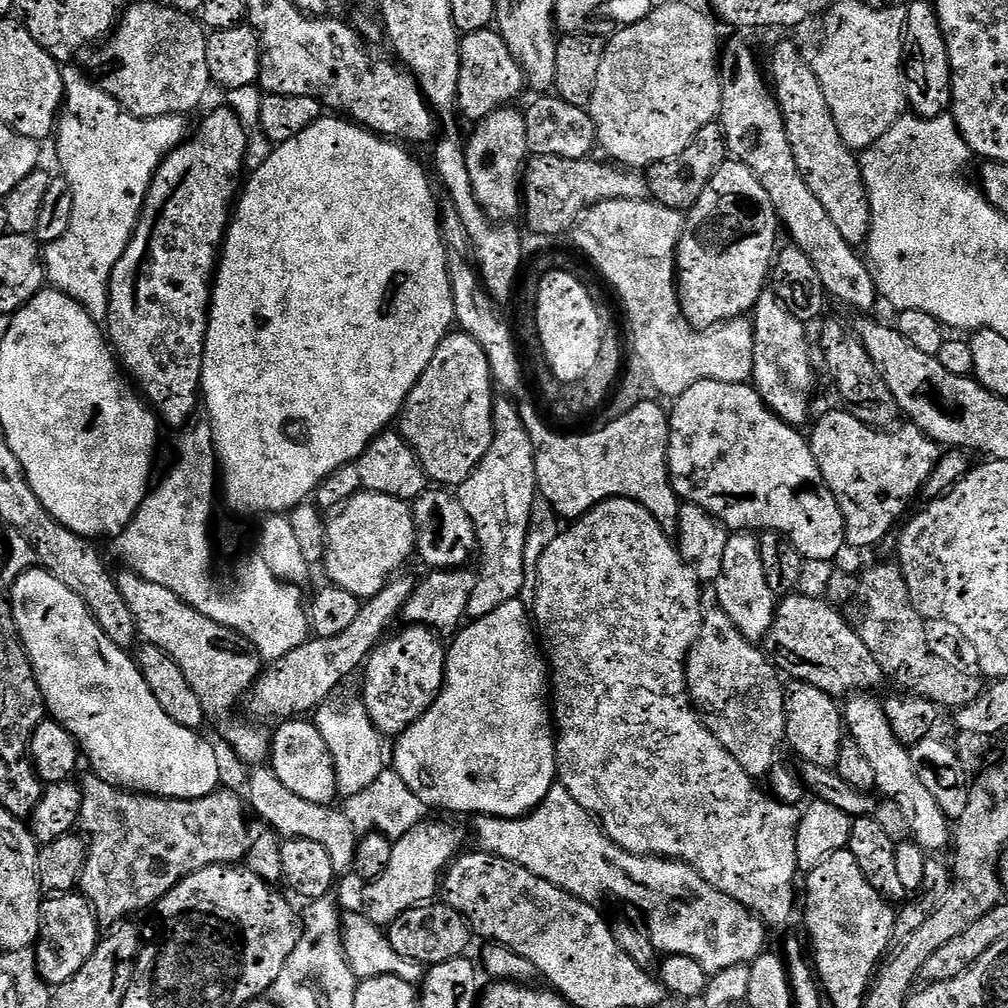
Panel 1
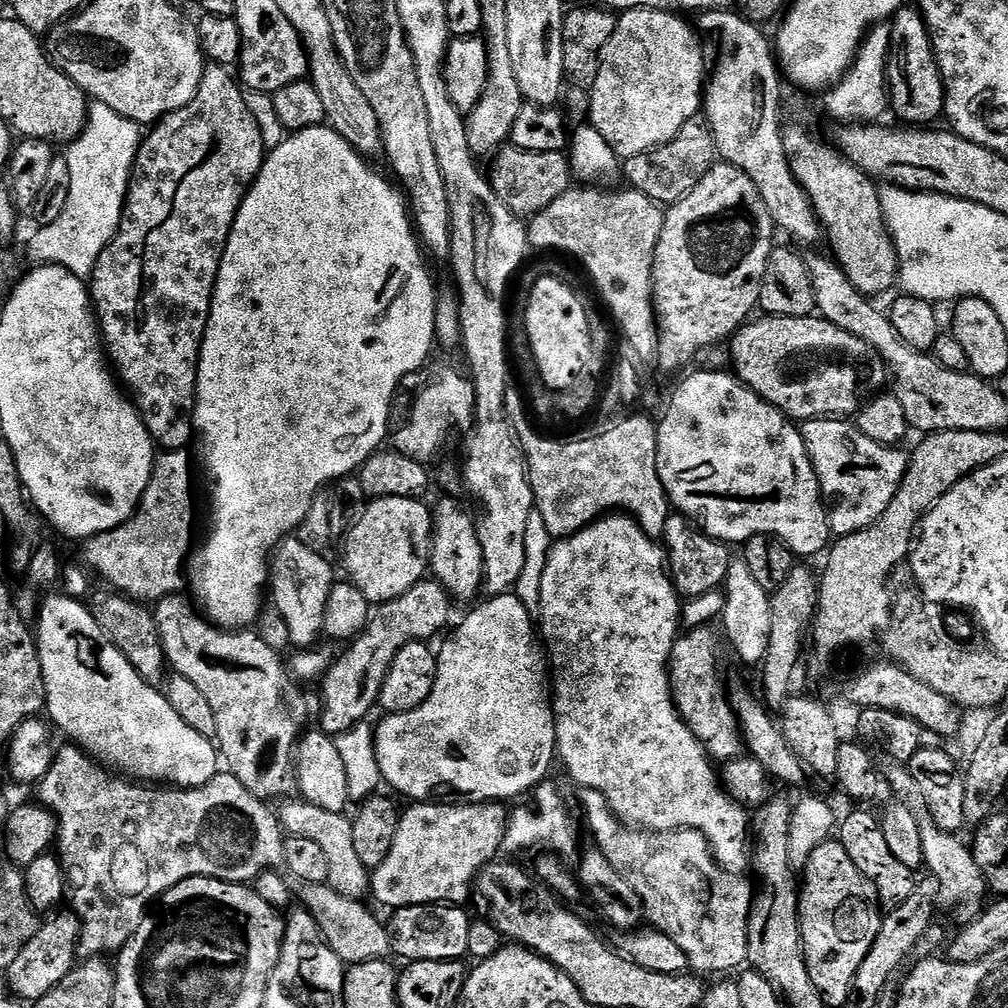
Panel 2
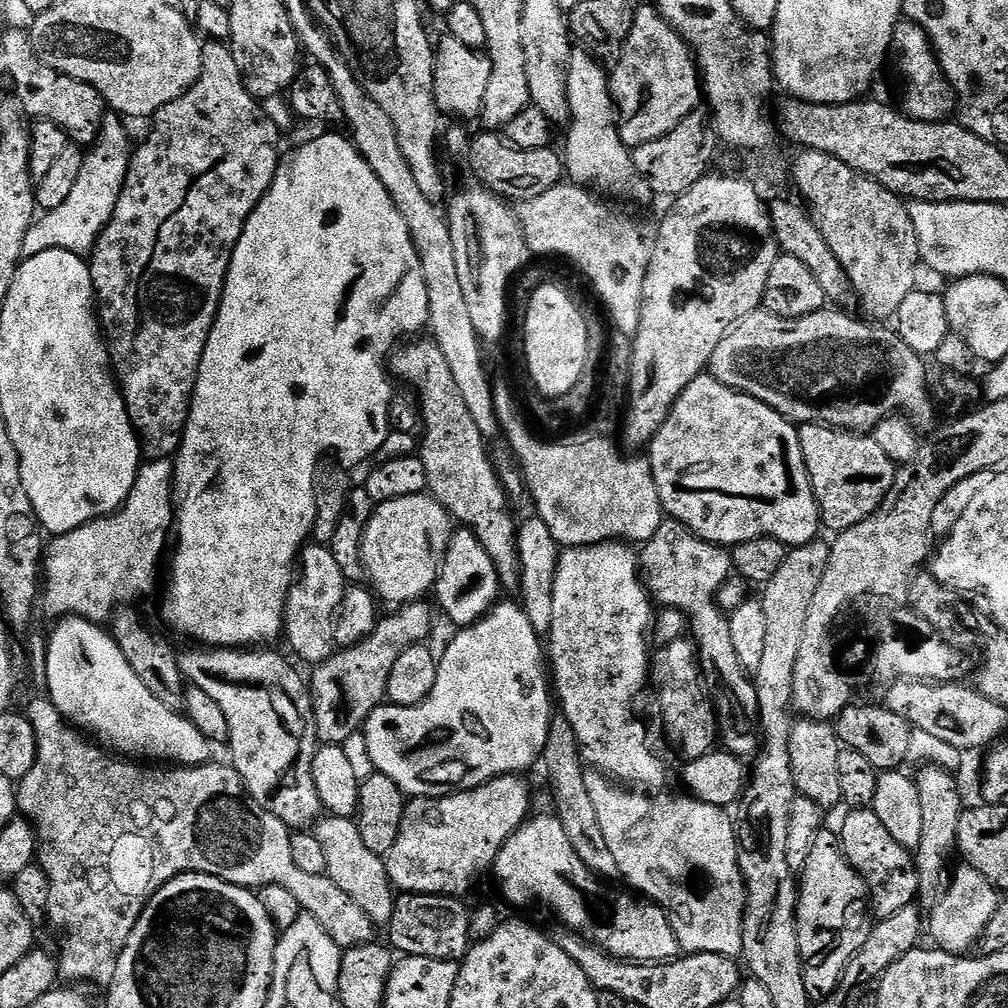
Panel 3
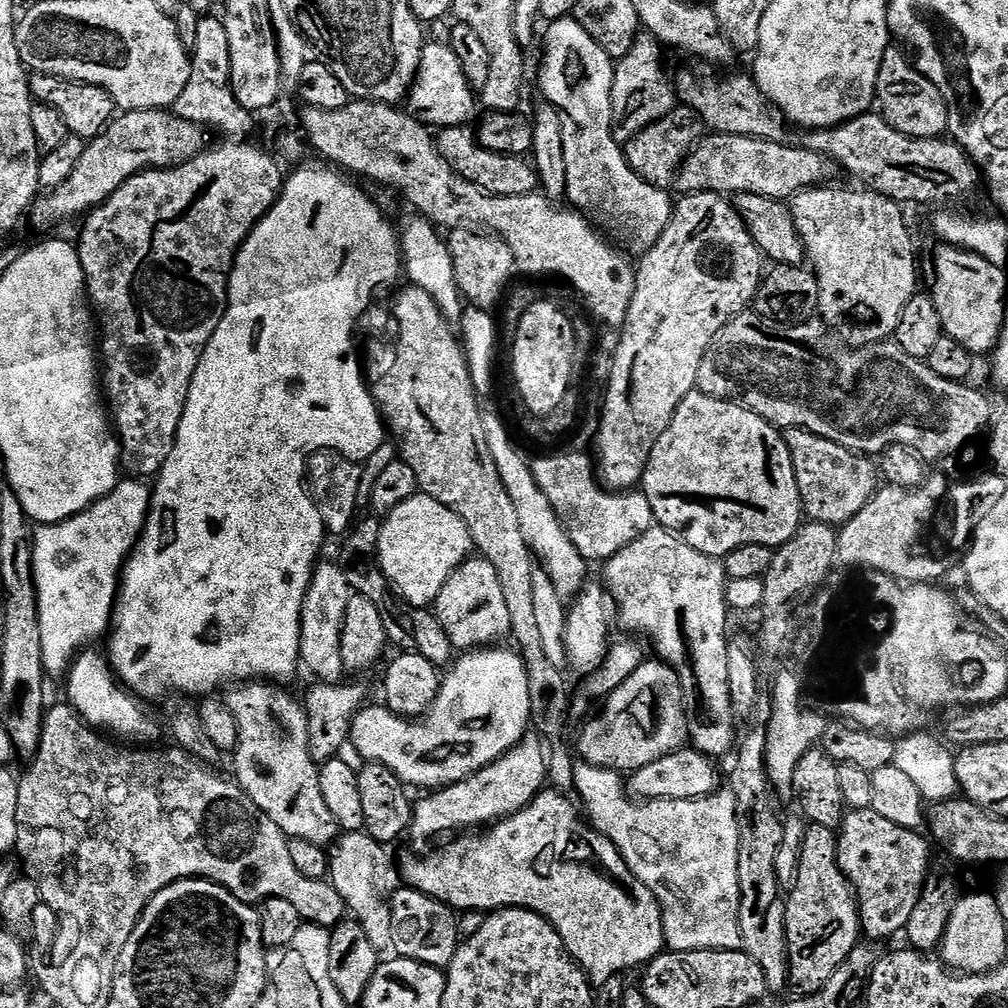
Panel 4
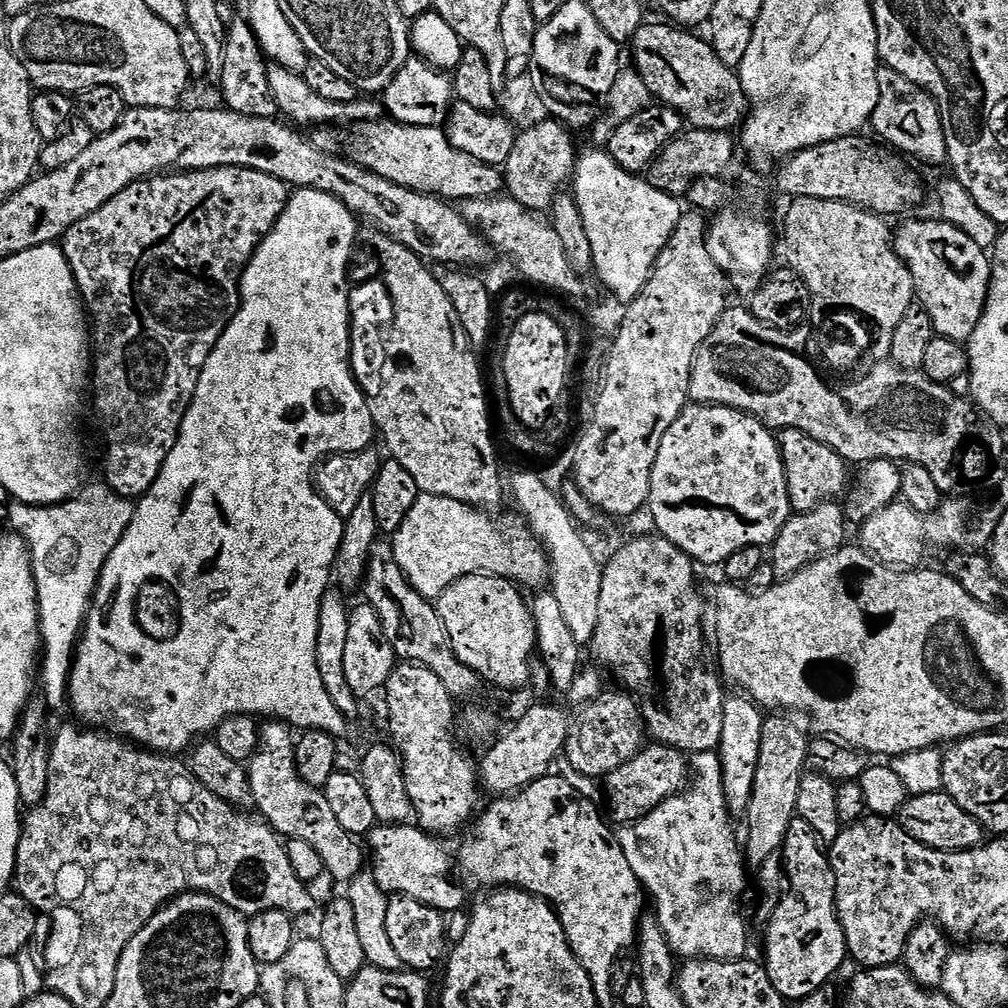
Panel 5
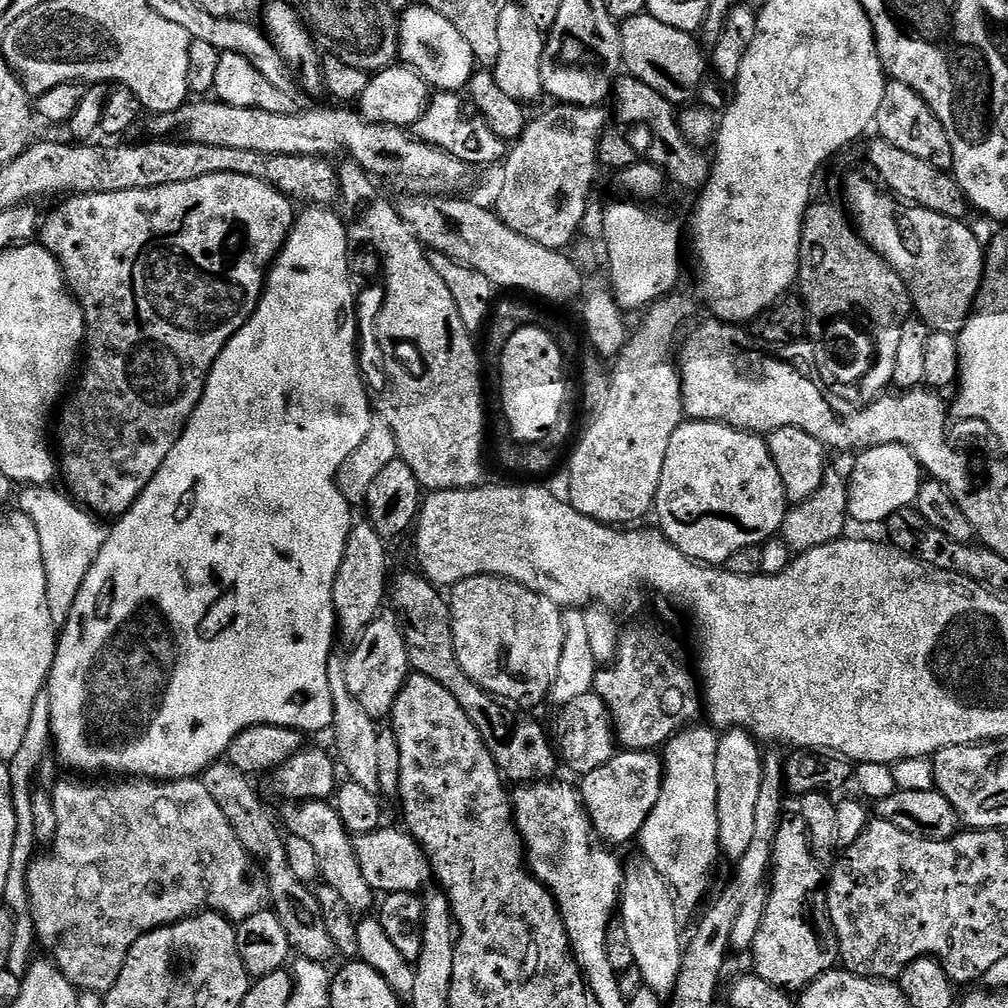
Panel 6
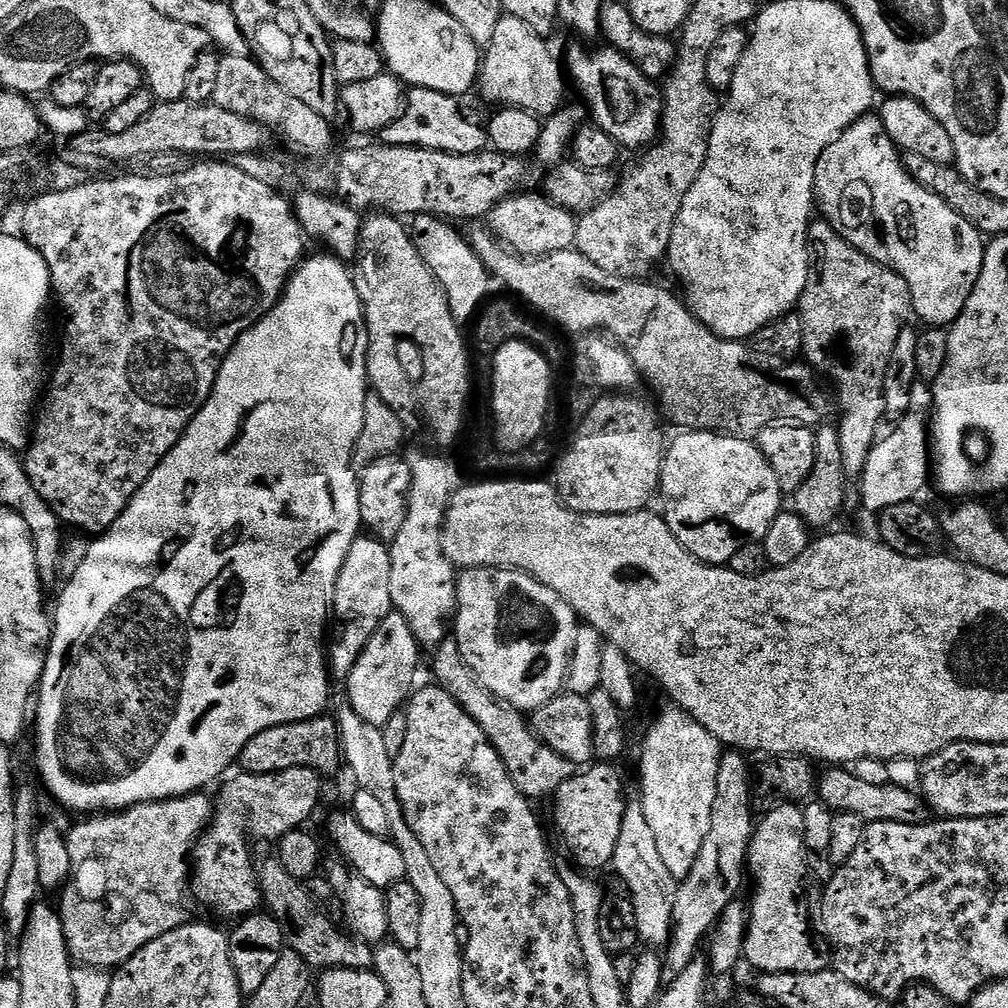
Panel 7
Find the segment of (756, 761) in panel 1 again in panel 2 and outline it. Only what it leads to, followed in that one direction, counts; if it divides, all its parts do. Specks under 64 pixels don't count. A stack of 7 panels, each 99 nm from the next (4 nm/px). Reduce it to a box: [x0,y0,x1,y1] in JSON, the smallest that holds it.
[668,626,742,762]

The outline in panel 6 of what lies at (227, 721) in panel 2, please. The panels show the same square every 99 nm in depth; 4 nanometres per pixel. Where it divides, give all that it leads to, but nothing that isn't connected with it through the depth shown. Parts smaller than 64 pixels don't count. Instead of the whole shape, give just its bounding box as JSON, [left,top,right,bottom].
[283,800,378,913]

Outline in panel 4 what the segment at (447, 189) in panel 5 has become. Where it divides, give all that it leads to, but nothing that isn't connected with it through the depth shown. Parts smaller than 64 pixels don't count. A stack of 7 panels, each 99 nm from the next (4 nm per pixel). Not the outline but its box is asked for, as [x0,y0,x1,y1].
[435,126,540,196]

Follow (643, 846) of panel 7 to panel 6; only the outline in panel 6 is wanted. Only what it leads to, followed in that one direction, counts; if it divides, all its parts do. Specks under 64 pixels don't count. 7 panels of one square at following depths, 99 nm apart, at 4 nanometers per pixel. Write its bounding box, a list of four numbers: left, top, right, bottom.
[618,858,685,998]

